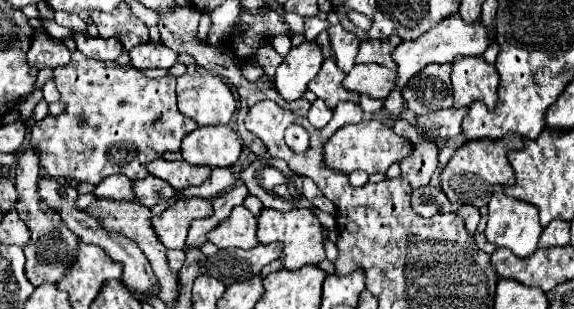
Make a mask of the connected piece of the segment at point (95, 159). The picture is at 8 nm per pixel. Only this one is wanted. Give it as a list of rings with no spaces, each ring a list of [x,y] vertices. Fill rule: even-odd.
[[[75,50],[65,68],[55,68],[55,84],[61,92],[61,100],[67,104],[65,114],[45,116],[41,122],[31,126],[31,144],[37,148],[41,166],[51,178],[99,184],[111,174],[125,174],[131,180],[143,180],[149,174],[147,162],[161,158],[163,152],[179,152],[181,140],[197,128],[193,120],[177,110],[173,76],[151,80],[133,66],[119,66],[117,62],[105,64]],[[81,118],[85,118],[85,126],[79,124]]]

